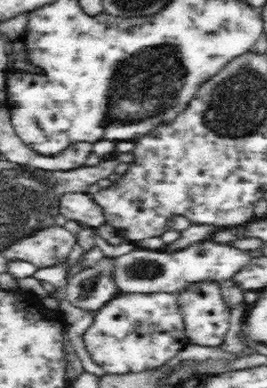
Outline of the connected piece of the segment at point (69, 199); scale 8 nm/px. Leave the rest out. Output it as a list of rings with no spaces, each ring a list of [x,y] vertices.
[[[64,193],[60,196],[58,212],[68,220],[74,220],[95,229],[105,223],[103,211],[84,193]]]

